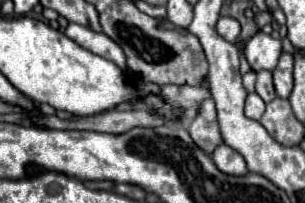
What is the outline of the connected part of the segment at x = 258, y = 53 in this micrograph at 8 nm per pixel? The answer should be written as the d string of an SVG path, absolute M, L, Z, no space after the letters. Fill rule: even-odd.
M257 32L245 46L245 56L247 56L247 62L251 64L251 68L255 72L259 70L269 70L273 72L277 62L279 62L279 56L283 54L283 46L281 46L281 40L277 38L271 38L269 34L265 32Z

